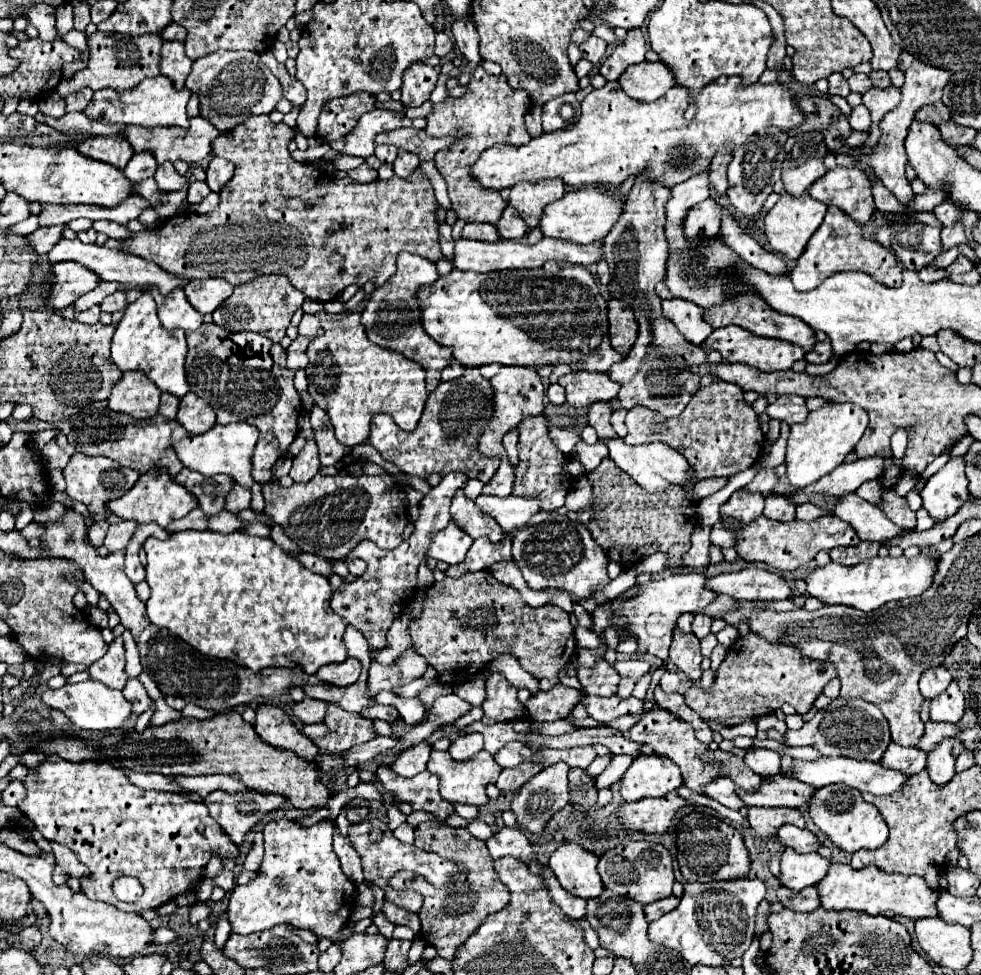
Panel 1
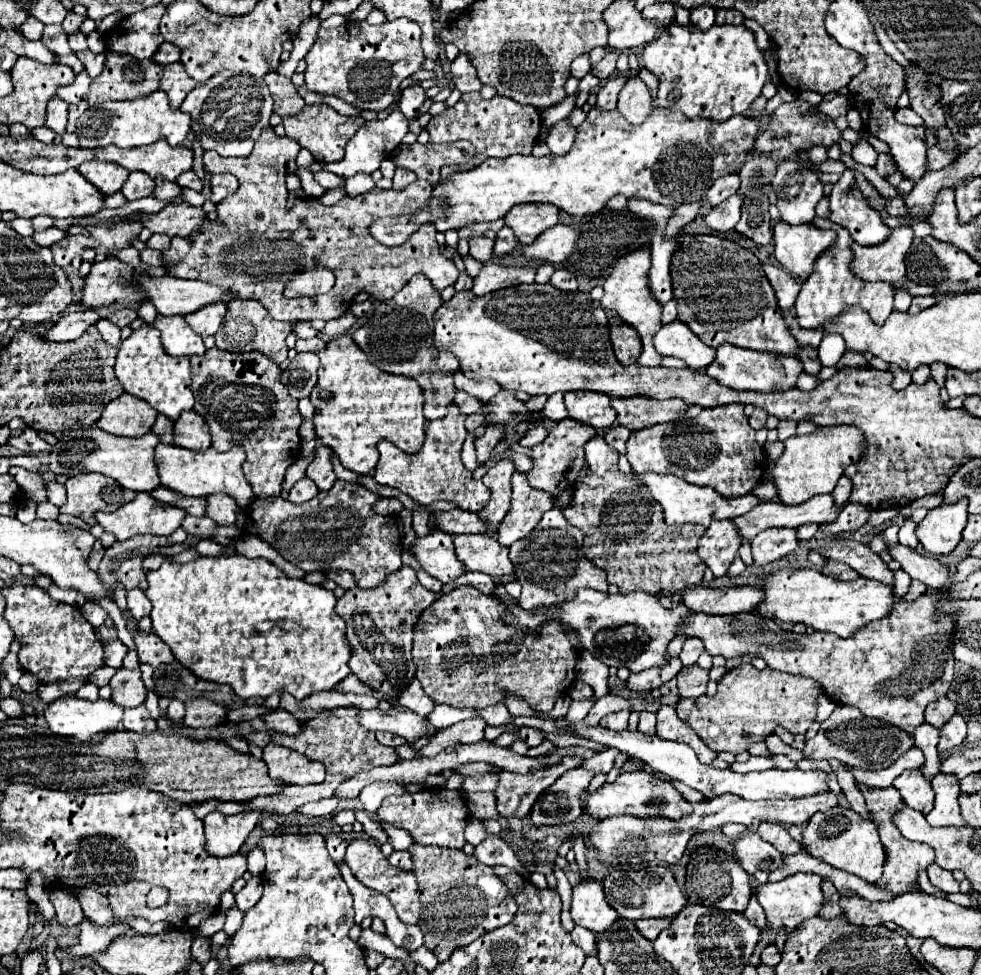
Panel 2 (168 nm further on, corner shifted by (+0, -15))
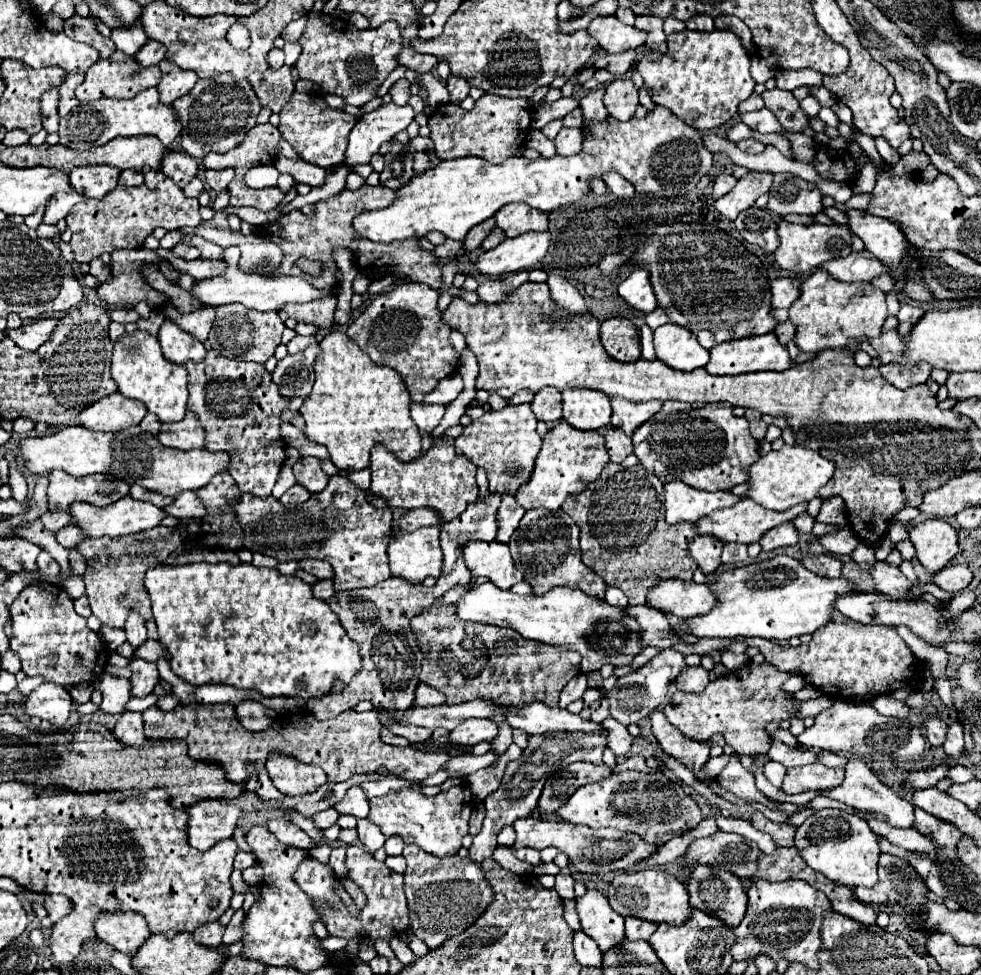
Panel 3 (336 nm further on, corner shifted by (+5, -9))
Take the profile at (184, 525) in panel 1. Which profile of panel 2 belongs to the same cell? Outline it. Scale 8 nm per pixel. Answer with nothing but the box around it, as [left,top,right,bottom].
[98,527,186,591]

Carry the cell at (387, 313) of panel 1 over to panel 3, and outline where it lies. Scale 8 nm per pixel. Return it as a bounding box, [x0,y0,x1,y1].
[347,283,459,403]

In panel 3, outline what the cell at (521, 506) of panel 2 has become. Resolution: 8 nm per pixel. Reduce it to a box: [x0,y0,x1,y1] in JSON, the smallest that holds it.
[495,493,527,543]

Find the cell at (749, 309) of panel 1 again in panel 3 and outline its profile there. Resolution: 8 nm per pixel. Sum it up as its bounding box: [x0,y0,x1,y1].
[633,225,777,349]

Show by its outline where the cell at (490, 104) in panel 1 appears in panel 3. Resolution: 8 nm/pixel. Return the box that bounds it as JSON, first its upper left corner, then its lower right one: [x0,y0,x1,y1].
[427,93,533,163]

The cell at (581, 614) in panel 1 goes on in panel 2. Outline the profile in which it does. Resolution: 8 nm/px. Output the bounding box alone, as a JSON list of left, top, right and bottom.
[578,651,608,701]

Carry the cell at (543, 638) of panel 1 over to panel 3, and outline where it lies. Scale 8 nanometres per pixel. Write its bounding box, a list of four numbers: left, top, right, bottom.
[409,601,579,707]

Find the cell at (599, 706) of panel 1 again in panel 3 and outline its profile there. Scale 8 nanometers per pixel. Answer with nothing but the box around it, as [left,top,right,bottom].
[591,699,609,723]

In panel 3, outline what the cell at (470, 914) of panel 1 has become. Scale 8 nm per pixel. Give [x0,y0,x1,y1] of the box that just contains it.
[403,845,493,949]

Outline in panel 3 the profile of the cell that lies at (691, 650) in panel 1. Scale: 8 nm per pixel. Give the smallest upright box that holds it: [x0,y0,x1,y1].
[675,665,709,691]

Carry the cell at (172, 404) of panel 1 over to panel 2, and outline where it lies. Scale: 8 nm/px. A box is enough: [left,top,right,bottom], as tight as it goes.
[152,415,174,445]

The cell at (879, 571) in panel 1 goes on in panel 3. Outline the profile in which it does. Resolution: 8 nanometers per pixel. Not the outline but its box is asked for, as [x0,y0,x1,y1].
[681,555,859,641]

